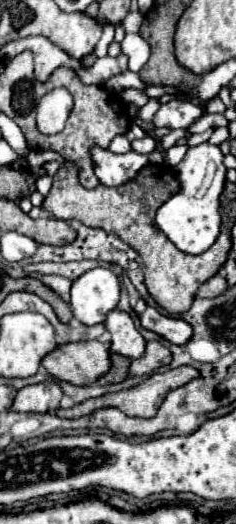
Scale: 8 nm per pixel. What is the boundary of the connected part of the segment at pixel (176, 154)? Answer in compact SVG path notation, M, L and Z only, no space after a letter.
M174 146L174 148L170 148L168 150L168 156L166 156L166 162L170 166L178 166L178 162L184 158L186 150L188 150L188 146Z

